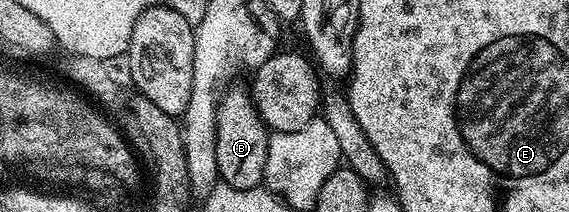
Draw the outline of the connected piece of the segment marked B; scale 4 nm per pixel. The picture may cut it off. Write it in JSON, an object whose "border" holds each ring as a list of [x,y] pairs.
{"border":[[[246,88],[226,90],[216,111],[216,159],[220,180],[237,190],[256,189],[264,182],[271,133]]]}

